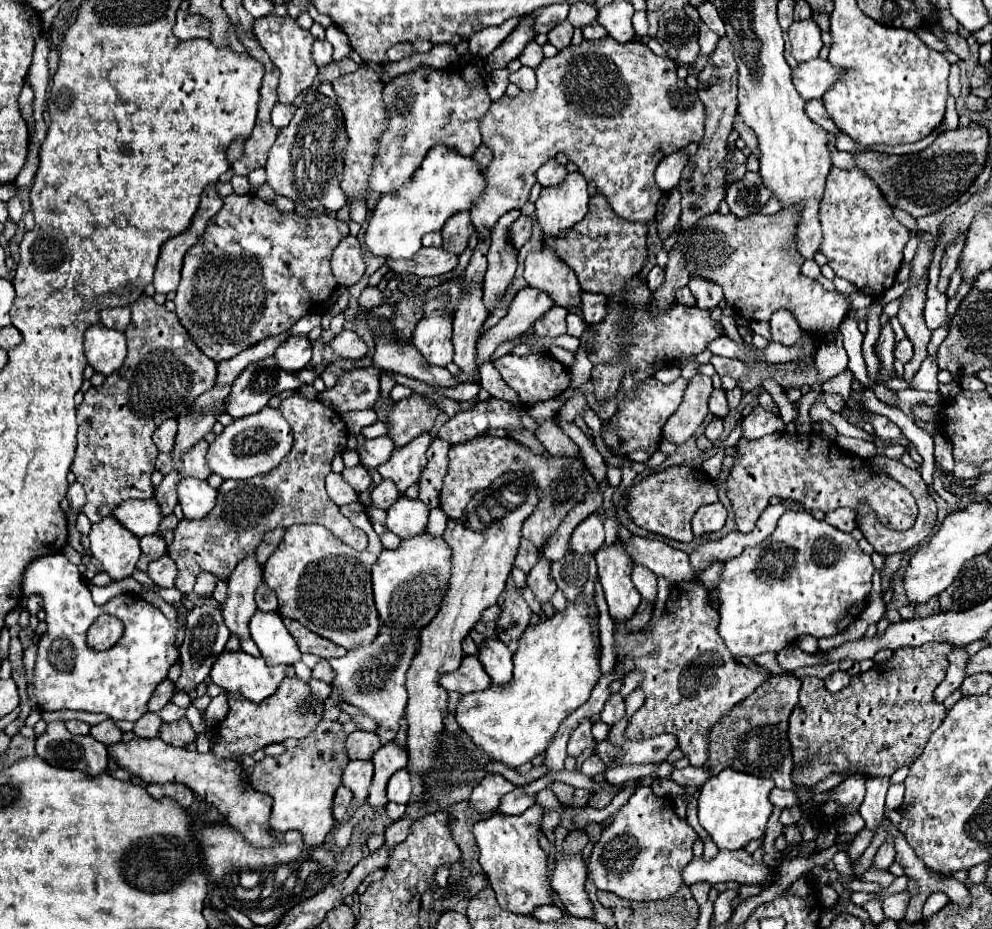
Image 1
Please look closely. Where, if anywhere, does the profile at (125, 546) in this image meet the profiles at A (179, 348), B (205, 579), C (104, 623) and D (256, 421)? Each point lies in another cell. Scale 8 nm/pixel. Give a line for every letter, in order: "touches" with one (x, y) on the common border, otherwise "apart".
A: touches (102, 518)
B: apart
C: apart
D: apart

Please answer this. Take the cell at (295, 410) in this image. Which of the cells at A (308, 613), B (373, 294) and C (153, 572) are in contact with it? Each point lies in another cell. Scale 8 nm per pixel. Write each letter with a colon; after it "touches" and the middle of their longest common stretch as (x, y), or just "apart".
A: touches (333, 533)
B: apart
C: touches (175, 566)

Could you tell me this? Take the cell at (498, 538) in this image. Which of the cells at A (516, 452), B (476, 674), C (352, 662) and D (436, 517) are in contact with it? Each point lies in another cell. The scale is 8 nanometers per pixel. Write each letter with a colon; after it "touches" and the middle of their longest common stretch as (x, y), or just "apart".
A: touches (492, 483)
B: touches (447, 673)
C: touches (405, 675)
D: touches (445, 527)

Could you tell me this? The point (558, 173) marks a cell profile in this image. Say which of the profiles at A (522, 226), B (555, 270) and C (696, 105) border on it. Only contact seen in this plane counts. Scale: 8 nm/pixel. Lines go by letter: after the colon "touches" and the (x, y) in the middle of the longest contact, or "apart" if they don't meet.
A: apart
B: apart
C: touches (540, 166)

